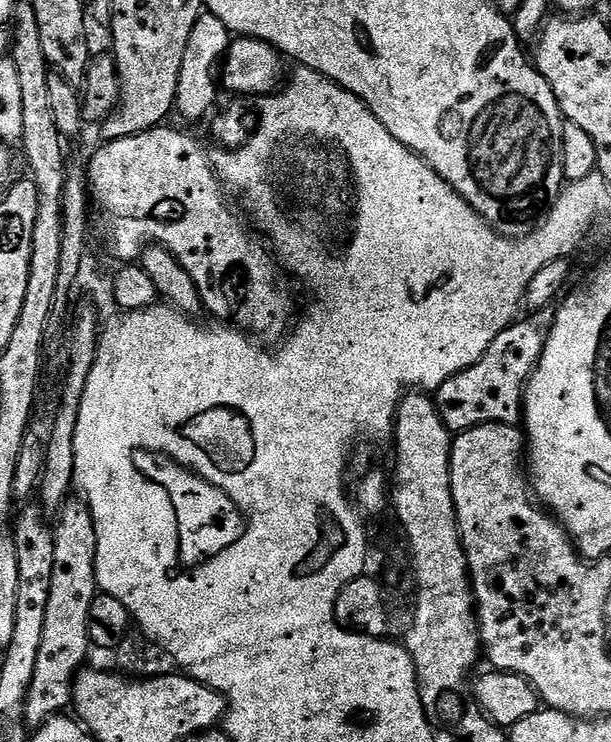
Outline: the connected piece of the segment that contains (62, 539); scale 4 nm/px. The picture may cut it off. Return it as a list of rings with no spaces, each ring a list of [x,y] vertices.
[[[69,498],[65,500],[54,524],[54,575],[50,581],[50,602],[46,602],[46,623],[42,630],[42,646],[38,646],[38,663],[34,666],[34,678],[30,681],[30,690],[24,703],[24,719],[29,725],[39,726],[52,716],[61,715],[64,707],[72,704],[72,683],[85,667],[84,659],[88,656],[88,648],[93,647],[90,638],[90,606],[98,595],[96,587],[96,551],[98,550],[98,534],[94,530],[94,518],[83,499]]]

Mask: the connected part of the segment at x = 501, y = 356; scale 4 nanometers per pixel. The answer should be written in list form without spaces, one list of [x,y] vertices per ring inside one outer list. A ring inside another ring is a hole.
[[[539,315],[529,317],[529,320],[521,319],[502,330],[477,364],[454,374],[454,378],[442,382],[442,386],[435,389],[436,409],[449,432],[459,434],[483,424],[521,423],[524,387],[540,361],[550,327],[549,321],[540,320],[544,318]]]

